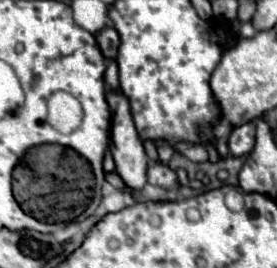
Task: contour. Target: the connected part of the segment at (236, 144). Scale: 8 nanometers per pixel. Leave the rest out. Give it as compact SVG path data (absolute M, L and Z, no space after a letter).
M247 123L243 127L233 129L229 137L229 151L231 155L245 155L245 153L251 153L253 143L255 143L255 125Z

